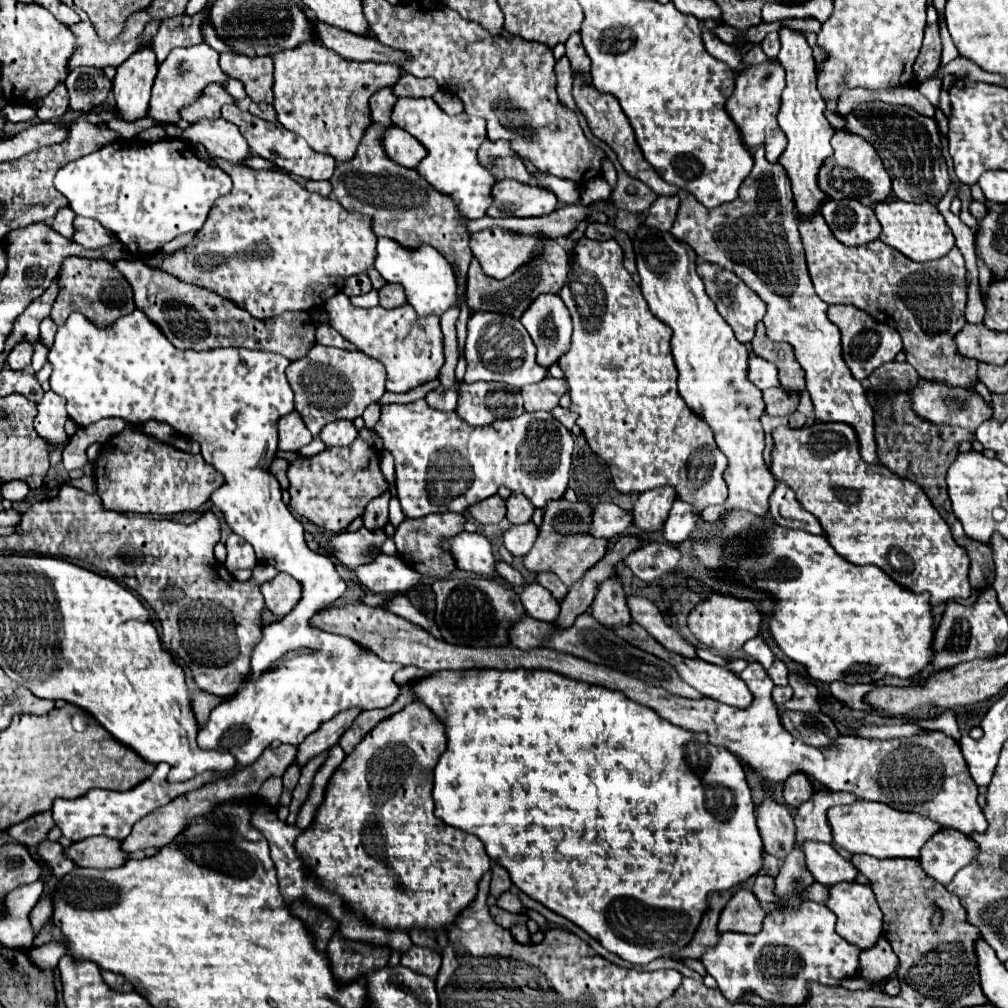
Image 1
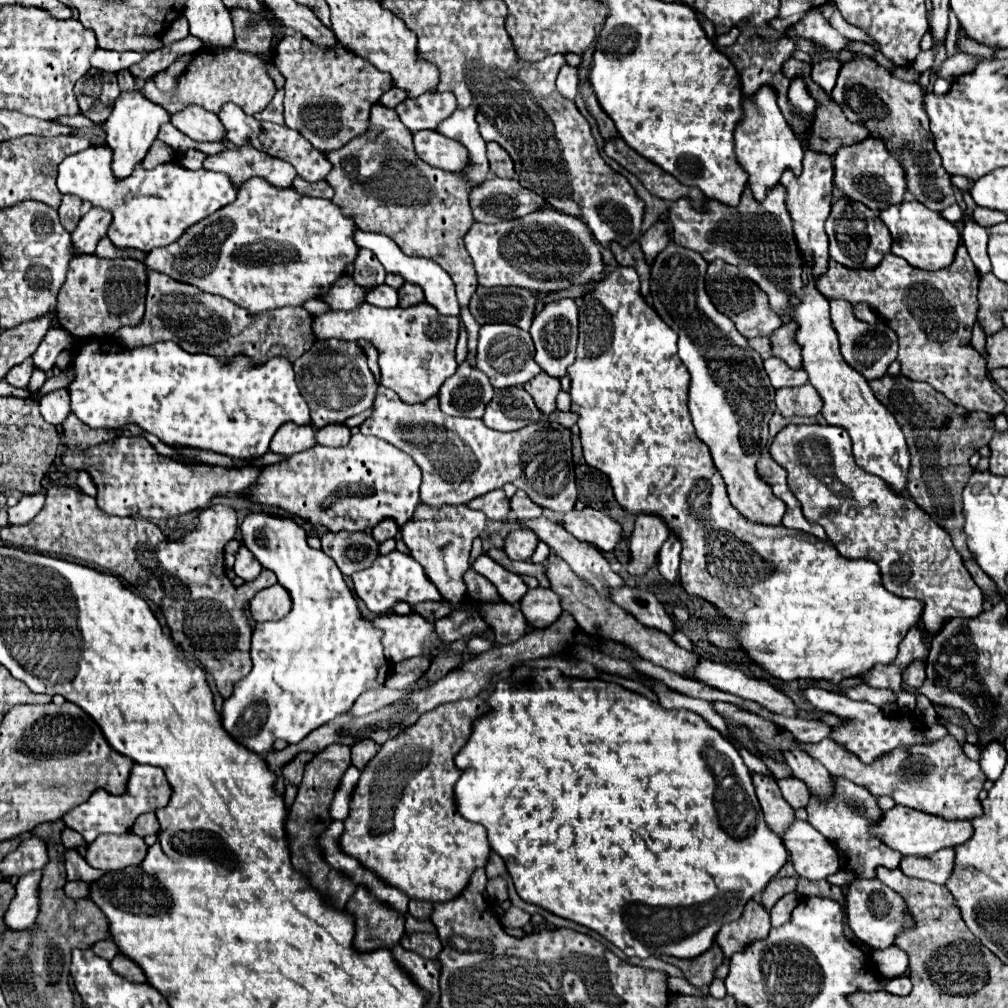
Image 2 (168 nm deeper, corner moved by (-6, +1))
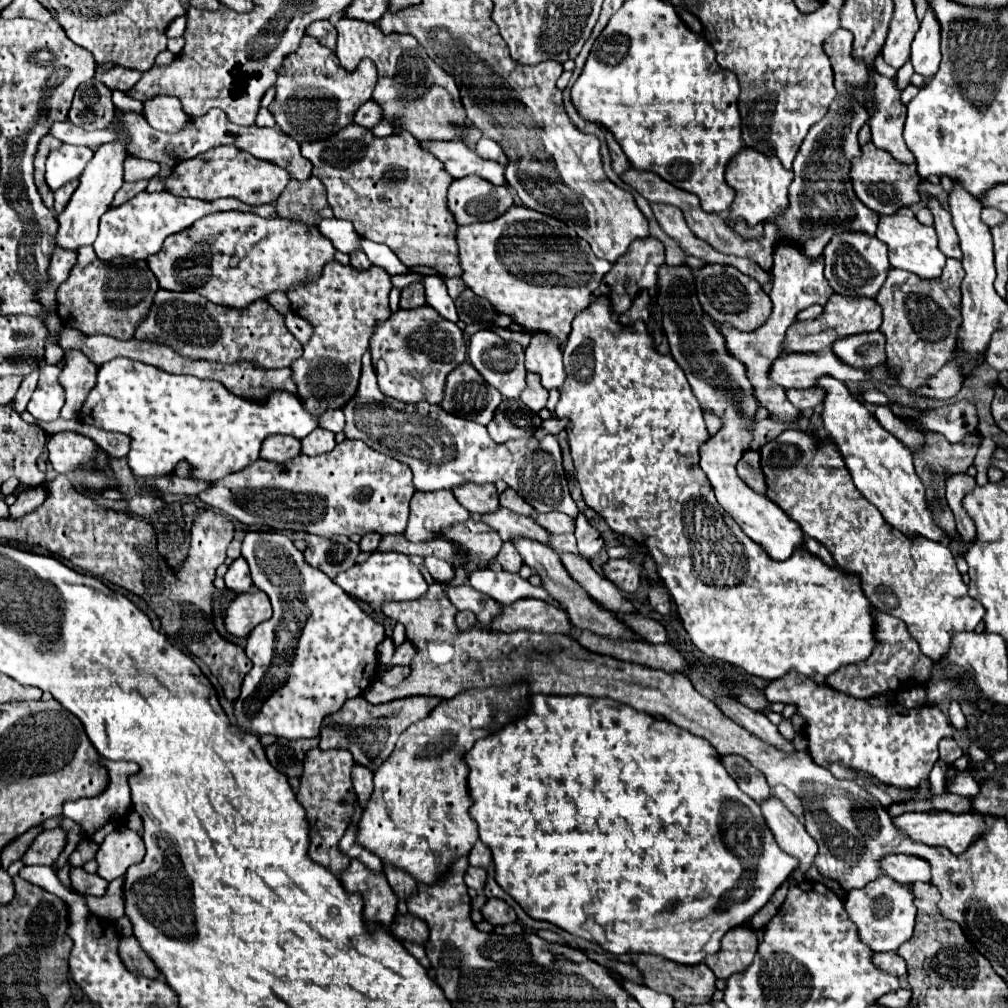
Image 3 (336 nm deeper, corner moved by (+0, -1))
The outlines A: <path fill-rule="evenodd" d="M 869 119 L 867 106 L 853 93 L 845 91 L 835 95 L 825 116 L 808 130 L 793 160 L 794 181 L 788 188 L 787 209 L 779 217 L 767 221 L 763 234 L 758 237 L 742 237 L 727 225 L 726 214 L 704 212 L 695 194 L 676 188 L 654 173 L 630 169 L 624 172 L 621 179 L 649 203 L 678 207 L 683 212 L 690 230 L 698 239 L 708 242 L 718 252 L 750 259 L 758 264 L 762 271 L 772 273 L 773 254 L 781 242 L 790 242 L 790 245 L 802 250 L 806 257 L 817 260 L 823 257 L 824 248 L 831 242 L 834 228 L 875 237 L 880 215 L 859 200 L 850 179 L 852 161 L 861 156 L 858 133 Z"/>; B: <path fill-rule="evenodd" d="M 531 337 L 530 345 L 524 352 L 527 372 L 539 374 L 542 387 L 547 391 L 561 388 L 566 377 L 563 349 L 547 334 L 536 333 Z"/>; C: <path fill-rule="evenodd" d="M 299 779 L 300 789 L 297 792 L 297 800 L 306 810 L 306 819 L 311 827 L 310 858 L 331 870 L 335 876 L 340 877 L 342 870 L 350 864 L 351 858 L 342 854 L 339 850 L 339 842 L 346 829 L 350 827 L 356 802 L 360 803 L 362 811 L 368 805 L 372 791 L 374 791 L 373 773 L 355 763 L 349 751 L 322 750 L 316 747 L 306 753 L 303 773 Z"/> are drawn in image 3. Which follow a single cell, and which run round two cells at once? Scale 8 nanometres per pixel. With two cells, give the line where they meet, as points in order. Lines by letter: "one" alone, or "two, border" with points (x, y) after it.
A: one
B: one
C: two, border (355, 763), (352, 766), (350, 778), (354, 796), (357, 800)

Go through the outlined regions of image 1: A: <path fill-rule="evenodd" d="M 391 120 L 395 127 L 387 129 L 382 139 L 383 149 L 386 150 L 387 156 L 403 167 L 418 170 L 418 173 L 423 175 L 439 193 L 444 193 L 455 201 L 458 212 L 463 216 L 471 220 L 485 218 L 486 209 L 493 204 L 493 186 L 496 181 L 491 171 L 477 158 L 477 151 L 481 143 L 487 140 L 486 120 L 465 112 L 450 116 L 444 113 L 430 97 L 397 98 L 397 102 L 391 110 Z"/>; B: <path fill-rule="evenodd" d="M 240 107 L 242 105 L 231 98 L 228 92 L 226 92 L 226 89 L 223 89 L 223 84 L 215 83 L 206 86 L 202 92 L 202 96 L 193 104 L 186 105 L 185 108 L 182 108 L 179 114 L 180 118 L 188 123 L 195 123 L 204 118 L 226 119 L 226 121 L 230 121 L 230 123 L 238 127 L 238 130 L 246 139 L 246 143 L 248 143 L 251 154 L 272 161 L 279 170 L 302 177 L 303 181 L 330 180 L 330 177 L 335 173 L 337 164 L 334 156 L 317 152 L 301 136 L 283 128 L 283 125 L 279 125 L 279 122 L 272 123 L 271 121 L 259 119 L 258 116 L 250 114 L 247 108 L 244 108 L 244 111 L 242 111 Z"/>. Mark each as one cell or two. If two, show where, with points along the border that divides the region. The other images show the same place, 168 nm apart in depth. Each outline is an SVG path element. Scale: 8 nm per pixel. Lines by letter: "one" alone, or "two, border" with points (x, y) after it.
A: two, border (395, 126), (403, 128), (426, 149), (425, 155), (414, 167)
B: two, border (237, 103), (225, 103), (220, 108), (221, 117)

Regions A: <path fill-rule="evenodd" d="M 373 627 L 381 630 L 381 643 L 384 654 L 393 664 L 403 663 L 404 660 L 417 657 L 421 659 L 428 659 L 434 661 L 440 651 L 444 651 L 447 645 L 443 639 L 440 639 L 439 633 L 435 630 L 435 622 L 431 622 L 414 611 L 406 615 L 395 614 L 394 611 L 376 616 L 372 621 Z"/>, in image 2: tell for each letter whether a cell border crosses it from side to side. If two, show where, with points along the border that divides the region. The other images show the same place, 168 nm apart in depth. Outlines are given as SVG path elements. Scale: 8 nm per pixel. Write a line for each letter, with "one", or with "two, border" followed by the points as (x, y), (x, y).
A: one

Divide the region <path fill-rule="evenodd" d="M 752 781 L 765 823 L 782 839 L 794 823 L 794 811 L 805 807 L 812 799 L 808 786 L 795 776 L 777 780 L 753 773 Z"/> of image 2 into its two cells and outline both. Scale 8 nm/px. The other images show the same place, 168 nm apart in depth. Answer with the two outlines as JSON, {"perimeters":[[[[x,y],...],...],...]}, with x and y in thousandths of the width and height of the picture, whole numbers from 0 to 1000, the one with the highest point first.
{"perimeters":[[[[747,767],[746,775],[759,816],[766,826],[776,832],[778,826],[788,816],[789,804],[778,794],[771,773]]],[[[789,770],[776,772],[771,774],[771,777],[778,794],[788,804],[799,801],[802,799],[803,794],[806,793],[800,777]]]]}

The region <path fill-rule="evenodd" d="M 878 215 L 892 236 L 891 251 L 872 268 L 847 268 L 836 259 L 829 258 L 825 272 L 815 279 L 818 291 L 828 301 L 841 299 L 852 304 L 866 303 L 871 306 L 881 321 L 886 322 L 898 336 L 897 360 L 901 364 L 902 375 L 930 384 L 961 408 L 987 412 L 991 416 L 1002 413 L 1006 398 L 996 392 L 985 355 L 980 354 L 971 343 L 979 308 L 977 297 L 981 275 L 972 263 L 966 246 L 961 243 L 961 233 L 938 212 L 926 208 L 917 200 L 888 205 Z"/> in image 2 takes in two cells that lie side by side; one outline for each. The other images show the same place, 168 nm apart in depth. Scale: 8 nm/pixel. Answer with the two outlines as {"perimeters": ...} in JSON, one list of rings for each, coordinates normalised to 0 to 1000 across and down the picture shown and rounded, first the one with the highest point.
{"perimeters":[[[[905,198],[881,203],[879,207],[872,209],[871,213],[885,234],[885,252],[897,256],[905,265],[930,269],[939,266],[946,259],[948,247],[953,241],[953,231],[931,210]]],[[[952,241],[944,262],[930,269],[905,265],[897,256],[883,249],[865,266],[840,266],[837,262],[829,260],[829,257],[822,256],[818,270],[813,271],[809,279],[812,289],[819,294],[821,299],[834,297],[845,302],[859,301],[870,310],[874,318],[879,319],[889,329],[892,337],[890,357],[894,361],[895,372],[903,377],[923,381],[930,389],[934,389],[953,405],[979,409],[987,413],[996,408],[998,395],[988,389],[977,352],[972,351],[963,340],[963,331],[971,306],[969,295],[972,276],[973,273],[964,261],[958,244]]]]}

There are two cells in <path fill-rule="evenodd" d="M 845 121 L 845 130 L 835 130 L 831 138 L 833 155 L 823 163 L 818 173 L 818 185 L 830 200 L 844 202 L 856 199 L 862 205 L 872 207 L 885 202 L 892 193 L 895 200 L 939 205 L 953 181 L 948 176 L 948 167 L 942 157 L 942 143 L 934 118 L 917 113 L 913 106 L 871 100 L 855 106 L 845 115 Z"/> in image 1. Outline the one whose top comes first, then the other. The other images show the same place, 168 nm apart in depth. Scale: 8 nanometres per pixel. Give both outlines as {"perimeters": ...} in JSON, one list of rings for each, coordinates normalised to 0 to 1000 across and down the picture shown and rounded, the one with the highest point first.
{"perimeters":[[[[864,99],[848,105],[838,114],[838,120],[840,132],[859,138],[871,151],[877,168],[885,177],[888,198],[932,203],[945,180],[940,175],[940,166],[935,156],[935,142],[927,117],[910,112],[906,105]]],[[[828,129],[824,137],[826,154],[816,162],[812,172],[812,184],[823,198],[840,199],[849,197],[855,203],[866,204],[878,200],[886,190],[885,177],[877,168],[871,151],[855,136]]]]}

